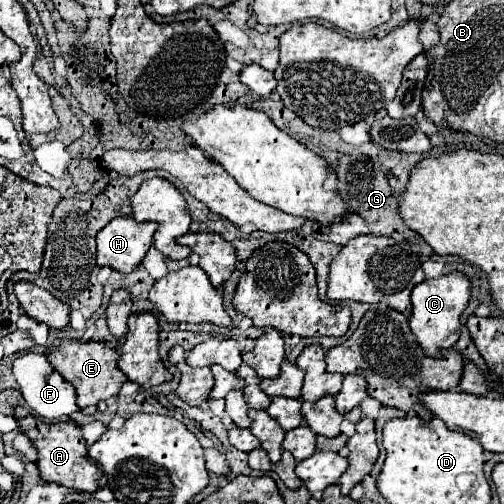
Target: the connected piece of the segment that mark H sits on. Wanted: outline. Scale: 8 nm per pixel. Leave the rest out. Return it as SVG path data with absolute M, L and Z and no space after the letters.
M123 216L111 220L97 234L97 264L99 266L111 266L113 270L119 270L119 272L133 272L141 264L147 250L151 248L155 228L157 228L157 224L137 222L133 218L123 218Z

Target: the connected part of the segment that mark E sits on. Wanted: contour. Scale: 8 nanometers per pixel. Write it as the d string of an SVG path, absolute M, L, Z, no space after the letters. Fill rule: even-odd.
M63 340L55 352L47 352L51 366L75 386L77 406L97 406L101 400L117 396L121 386L127 382L127 376L119 370L119 354L113 348L107 348L103 342L81 342L81 340Z

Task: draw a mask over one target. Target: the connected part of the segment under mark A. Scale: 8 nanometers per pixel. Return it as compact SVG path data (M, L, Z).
M15 408L15 418L21 426L21 432L29 436L29 440L37 446L39 450L39 472L45 482L55 482L65 488L81 490L87 494L93 494L101 488L101 478L97 472L97 464L87 456L87 444L81 434L81 426L75 422L43 422L35 416L31 416L25 408Z

